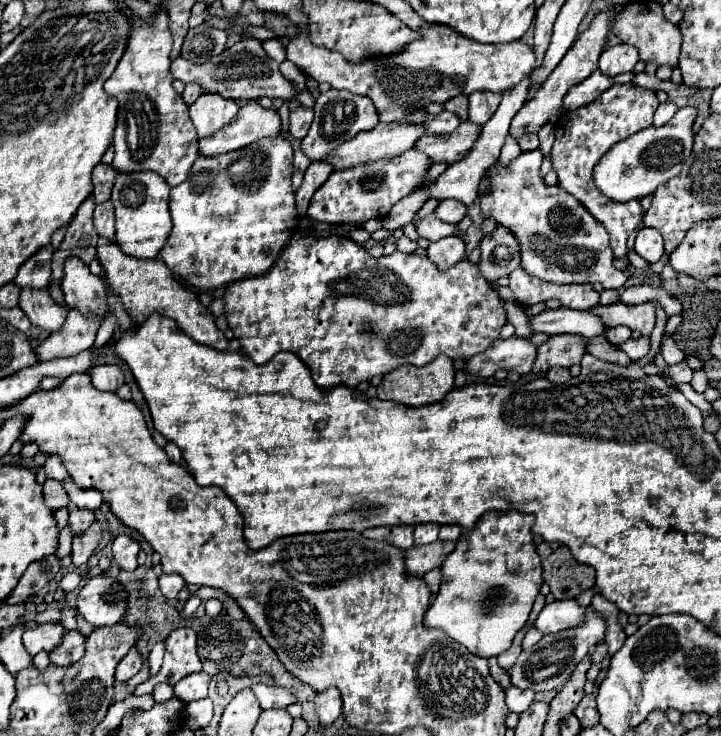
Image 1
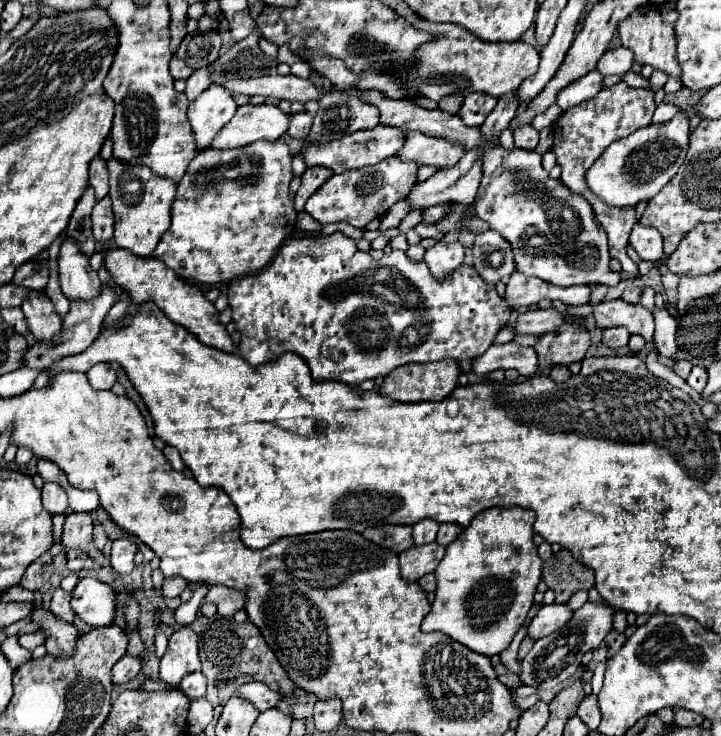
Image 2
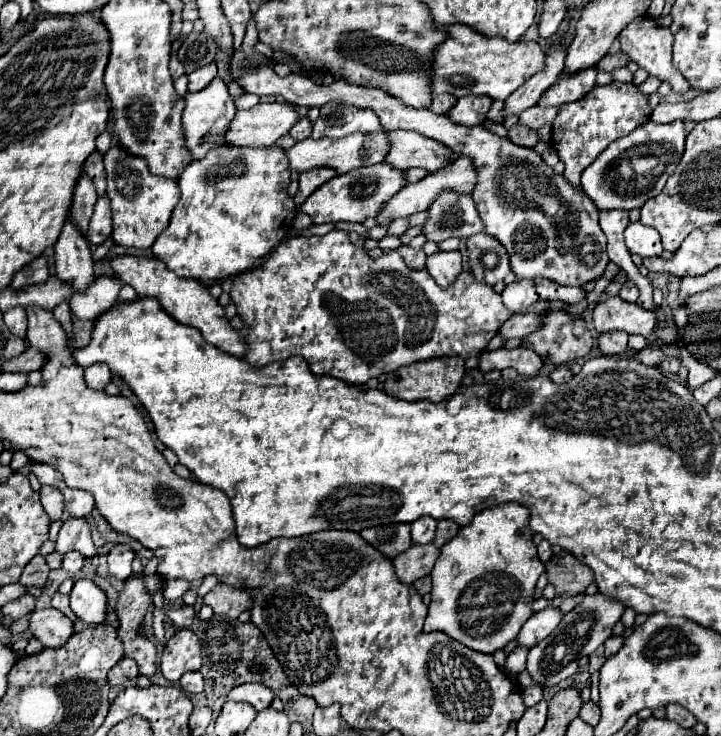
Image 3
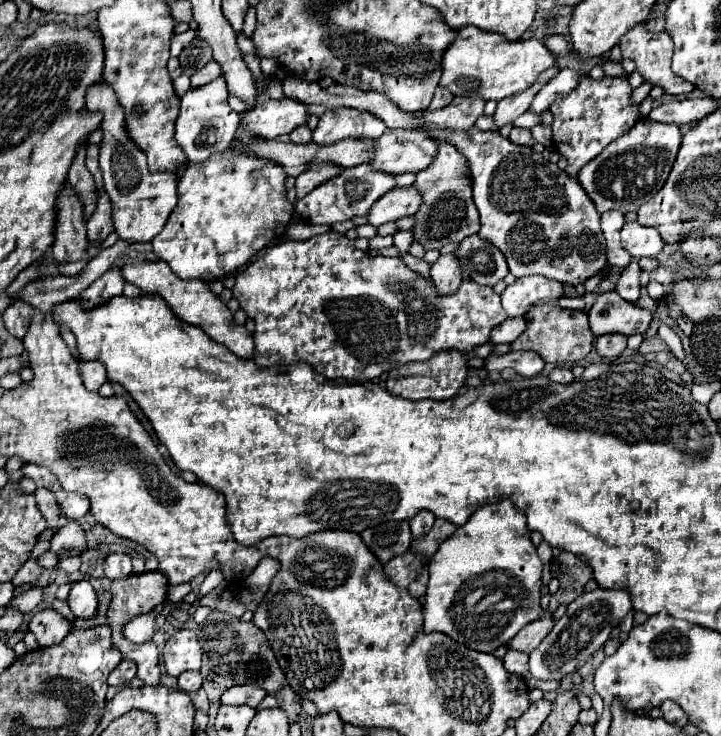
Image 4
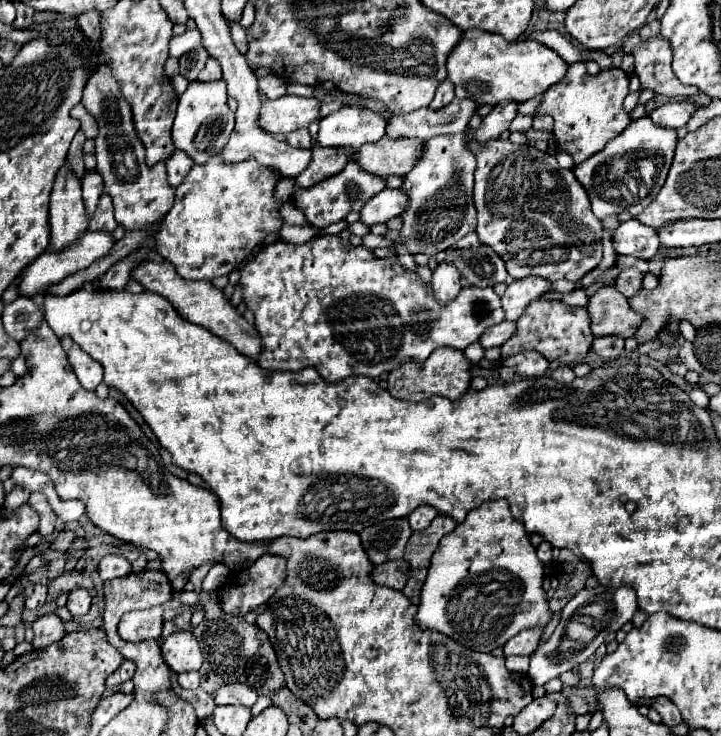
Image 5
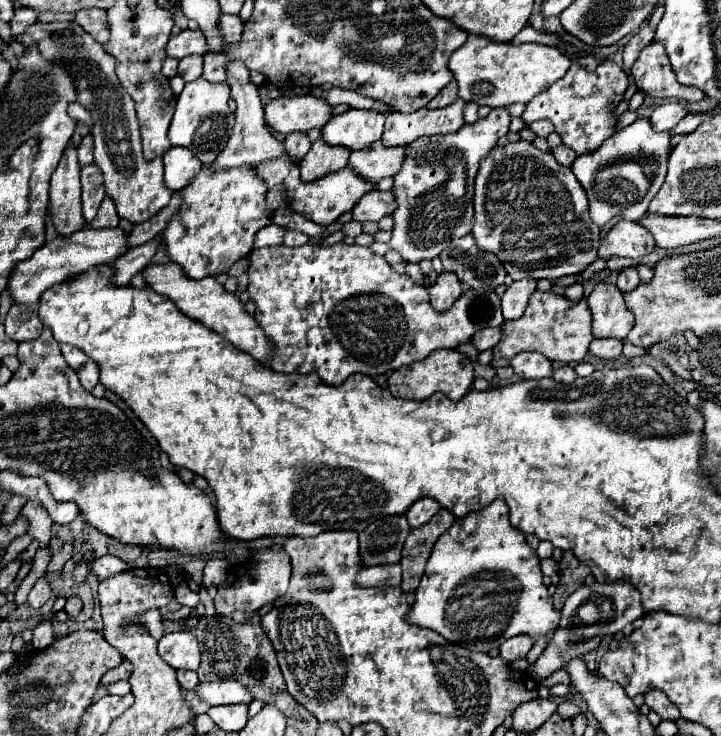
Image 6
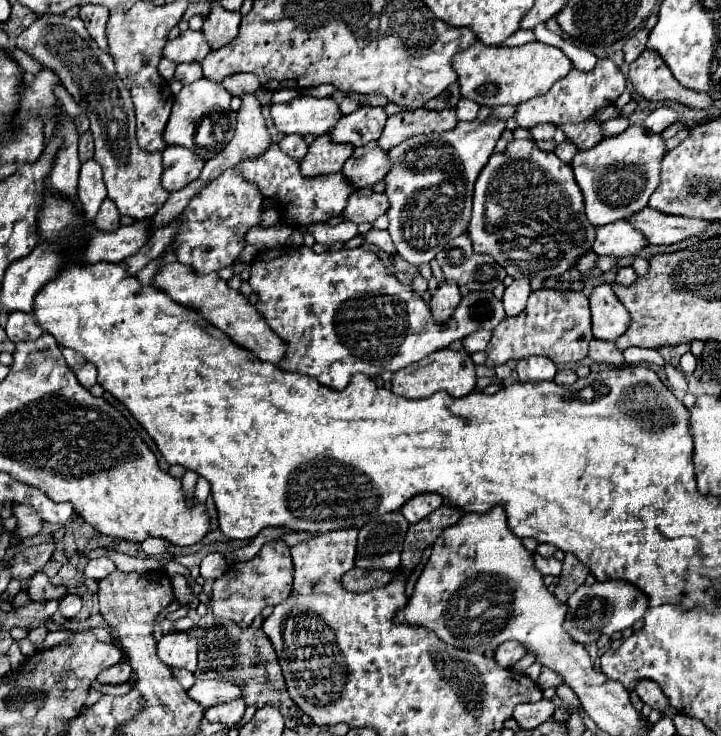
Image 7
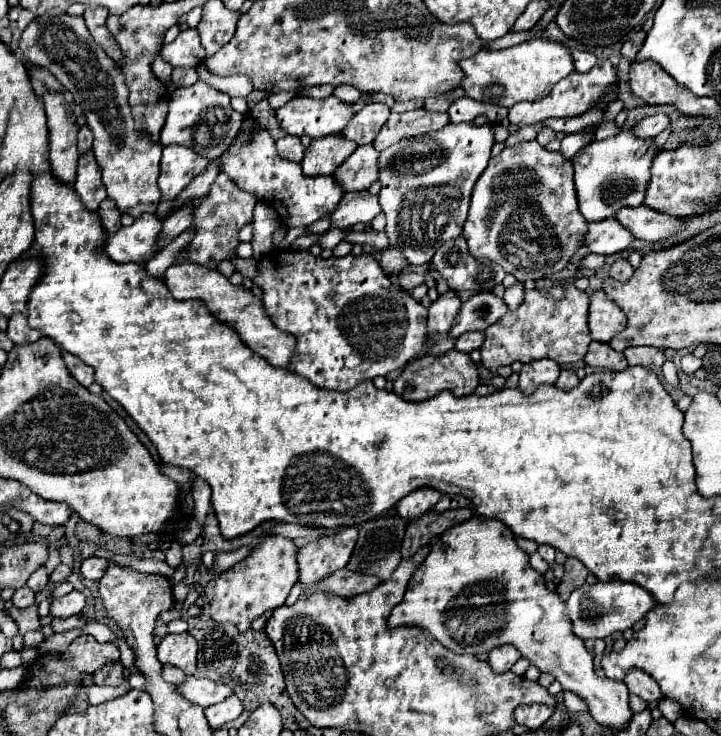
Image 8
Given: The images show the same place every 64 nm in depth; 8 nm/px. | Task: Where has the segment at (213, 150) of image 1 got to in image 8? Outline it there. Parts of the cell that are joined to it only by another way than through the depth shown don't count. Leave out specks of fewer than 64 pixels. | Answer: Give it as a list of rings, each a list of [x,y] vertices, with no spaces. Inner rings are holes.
[[[296,96],[276,110],[278,124],[286,134],[310,136],[314,140],[328,134],[340,134],[352,116],[352,104],[346,104],[334,96],[322,100]]]

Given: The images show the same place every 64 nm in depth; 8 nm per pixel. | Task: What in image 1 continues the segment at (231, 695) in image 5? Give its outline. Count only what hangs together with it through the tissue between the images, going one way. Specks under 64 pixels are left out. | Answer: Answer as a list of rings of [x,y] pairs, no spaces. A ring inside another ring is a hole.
[[[258,682],[258,684],[254,684],[250,690],[252,690],[254,696],[258,698],[262,710],[270,710],[270,708],[286,708],[288,704],[296,702],[296,698],[294,698],[288,690],[278,688],[278,686],[268,686],[268,684]]]

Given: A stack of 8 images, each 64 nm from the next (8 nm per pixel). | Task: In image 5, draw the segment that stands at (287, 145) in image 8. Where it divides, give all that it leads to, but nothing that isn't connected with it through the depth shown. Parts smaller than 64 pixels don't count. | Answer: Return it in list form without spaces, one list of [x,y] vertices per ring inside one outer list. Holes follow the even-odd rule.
[[[306,128],[302,130],[294,130],[288,134],[288,144],[290,146],[300,146],[300,148],[310,148],[312,146],[312,140],[310,140],[310,134]]]

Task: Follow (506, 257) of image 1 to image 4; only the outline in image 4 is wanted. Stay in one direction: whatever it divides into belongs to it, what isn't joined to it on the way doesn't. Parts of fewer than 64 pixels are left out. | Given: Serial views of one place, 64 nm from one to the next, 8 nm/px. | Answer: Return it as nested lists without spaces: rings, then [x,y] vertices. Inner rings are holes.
[[[478,234],[464,238],[454,250],[454,256],[468,278],[480,286],[496,286],[508,274],[502,252],[498,252],[498,248],[490,242],[480,240]]]

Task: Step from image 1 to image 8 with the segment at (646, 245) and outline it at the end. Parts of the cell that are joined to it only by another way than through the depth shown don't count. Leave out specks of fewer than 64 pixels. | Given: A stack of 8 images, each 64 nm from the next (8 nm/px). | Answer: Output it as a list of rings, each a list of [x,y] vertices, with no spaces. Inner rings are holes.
[[[614,218],[606,222],[588,222],[584,248],[596,254],[616,254],[630,248],[634,236]]]

